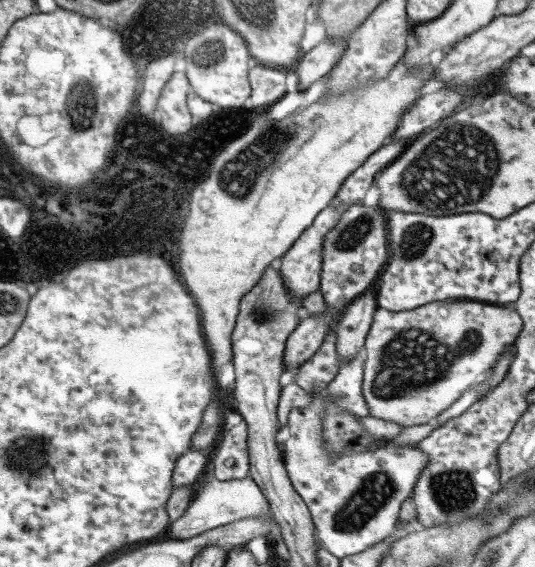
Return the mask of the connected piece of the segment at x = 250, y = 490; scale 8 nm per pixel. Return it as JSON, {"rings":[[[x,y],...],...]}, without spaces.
{"rings":[[[211,478],[196,486],[195,494],[185,513],[179,519],[169,523],[167,535],[171,539],[189,539],[198,533],[229,524],[232,521],[246,517],[258,517],[258,515],[270,515],[270,507],[253,480],[237,478],[219,481]]]}

